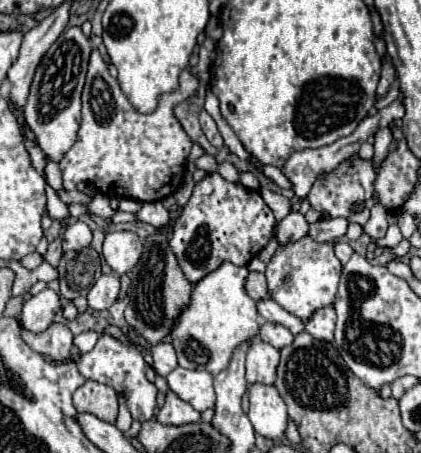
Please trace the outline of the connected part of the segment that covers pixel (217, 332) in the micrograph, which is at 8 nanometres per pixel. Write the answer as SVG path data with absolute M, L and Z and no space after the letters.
M229 261L221 269L203 277L191 293L191 305L181 313L177 325L171 329L173 347L179 365L185 369L201 369L211 375L229 367L233 351L259 335L259 313L255 301L245 293L247 267L237 267Z

